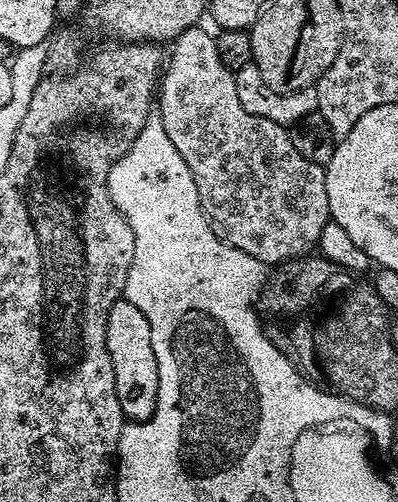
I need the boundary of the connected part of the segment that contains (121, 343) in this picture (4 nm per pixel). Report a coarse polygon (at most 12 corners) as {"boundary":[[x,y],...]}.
{"boundary":[[109,308],[107,351],[124,419],[148,422],[157,400],[149,320]]}

